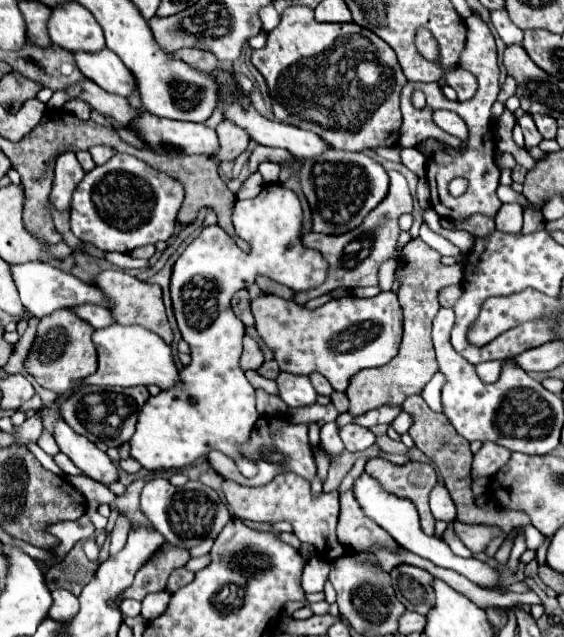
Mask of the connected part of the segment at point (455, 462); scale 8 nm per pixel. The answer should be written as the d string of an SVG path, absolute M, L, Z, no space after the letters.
M413 395L402 404L402 410L406 410L414 422L408 430L408 434L412 436L416 448L420 448L428 458L432 458L432 462L436 464L438 468L438 474L442 476L444 480L444 486L448 488L454 504L456 504L456 510L458 510L458 520L464 522L464 524L496 524L502 528L502 538L508 534L510 528L520 528L520 524L530 524L530 520L518 512L518 510L508 510L508 508L492 508L492 510L480 510L476 504L474 504L474 494L470 490L470 482L464 482L464 480L472 480L470 478L470 464L472 464L472 452L470 452L470 444L468 440L464 440L454 428L452 428L452 422L444 416L444 414L438 414L438 412L432 412L428 408L428 404L424 402L424 398L421 395Z

